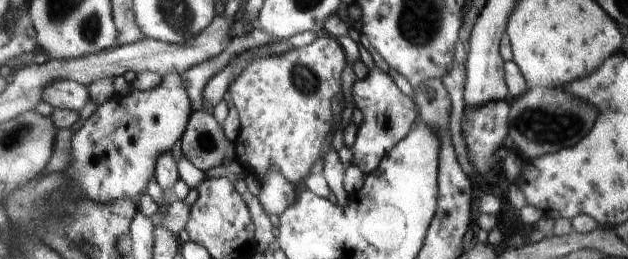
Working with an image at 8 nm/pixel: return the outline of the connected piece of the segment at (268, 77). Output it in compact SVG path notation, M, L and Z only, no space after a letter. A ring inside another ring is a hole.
M321 33L305 49L293 49L285 55L267 55L259 57L247 65L241 77L231 85L229 95L241 117L241 131L235 139L235 159L241 163L245 175L257 175L261 185L271 167L277 167L287 181L295 187L311 175L311 167L325 155L325 147L333 135L333 101L337 95L343 95L341 77L347 67L347 55L339 45L339 39L329 33Z

